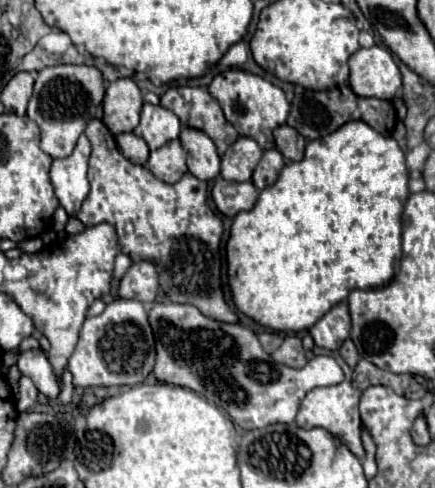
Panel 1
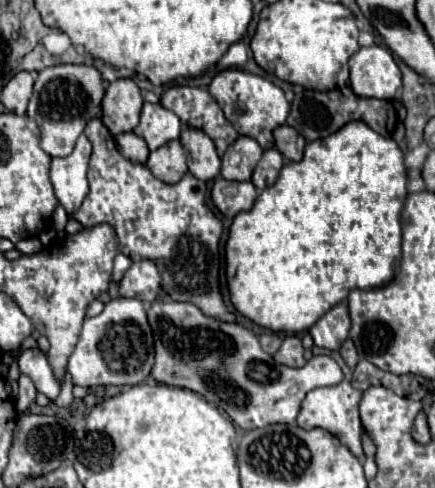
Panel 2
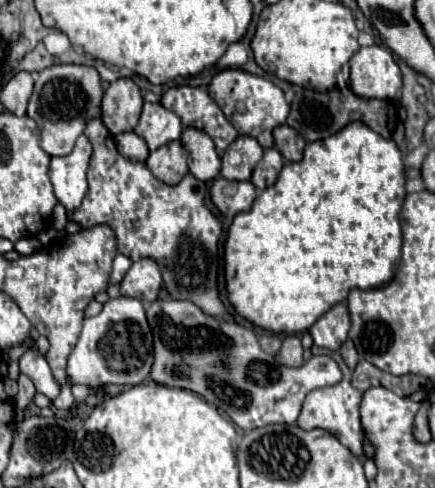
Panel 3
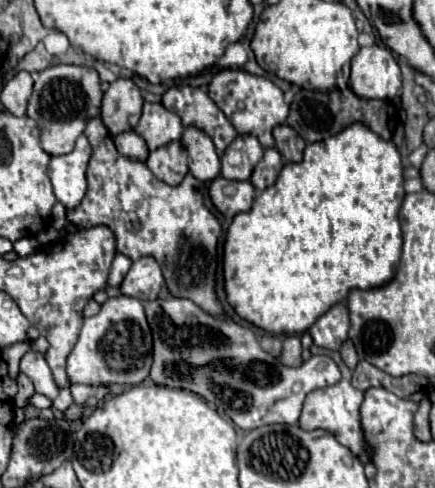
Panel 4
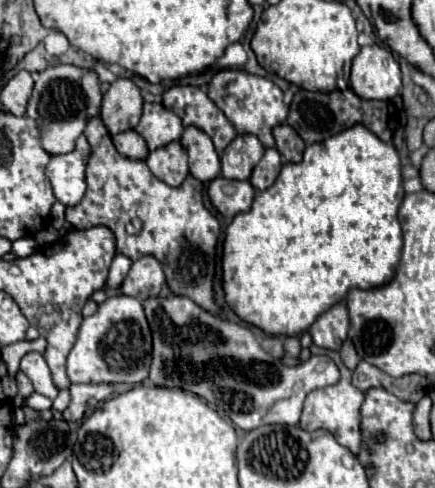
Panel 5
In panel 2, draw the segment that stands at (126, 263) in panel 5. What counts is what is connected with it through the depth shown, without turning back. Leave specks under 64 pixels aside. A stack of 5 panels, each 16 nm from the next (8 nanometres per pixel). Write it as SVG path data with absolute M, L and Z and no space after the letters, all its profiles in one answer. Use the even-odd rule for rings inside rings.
M118 254L116 260L114 260L114 272L112 272L112 278L114 278L114 280L120 280L120 278L126 274L126 270L130 268L130 264L132 264L132 260L130 260L126 254Z

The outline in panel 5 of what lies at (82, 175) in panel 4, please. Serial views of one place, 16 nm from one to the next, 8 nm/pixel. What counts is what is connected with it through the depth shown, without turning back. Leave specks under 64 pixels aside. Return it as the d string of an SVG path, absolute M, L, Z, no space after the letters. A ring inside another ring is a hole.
M80 136L76 148L70 154L52 156L46 168L46 174L54 188L54 196L68 208L76 206L86 192L84 170L86 170L88 156L90 156L88 140L86 136Z

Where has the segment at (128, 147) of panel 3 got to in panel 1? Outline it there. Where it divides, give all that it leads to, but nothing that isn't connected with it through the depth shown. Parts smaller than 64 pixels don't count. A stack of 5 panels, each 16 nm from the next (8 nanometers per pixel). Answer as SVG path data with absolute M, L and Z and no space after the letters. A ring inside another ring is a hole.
M120 134L116 136L118 148L120 152L134 164L144 166L148 162L148 146L144 144L144 140L140 140L140 136L136 134Z

